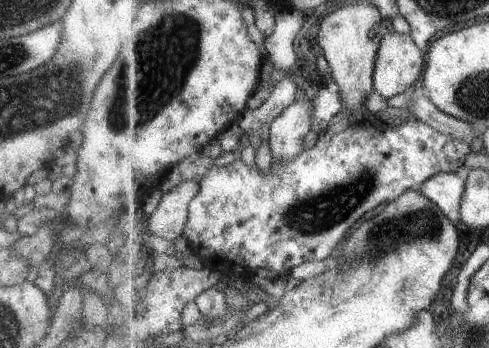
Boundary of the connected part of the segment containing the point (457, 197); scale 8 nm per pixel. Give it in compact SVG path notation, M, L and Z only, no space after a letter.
M439 172L419 187L455 224L461 224L460 206L466 189L463 172Z

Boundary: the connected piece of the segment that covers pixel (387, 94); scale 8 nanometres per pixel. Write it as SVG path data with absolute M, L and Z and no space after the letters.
M393 32L383 38L374 70L374 90L389 100L415 86L425 68L422 49L414 37Z

